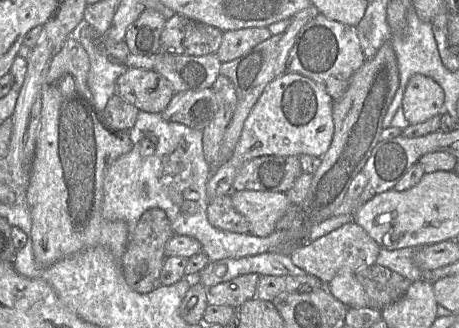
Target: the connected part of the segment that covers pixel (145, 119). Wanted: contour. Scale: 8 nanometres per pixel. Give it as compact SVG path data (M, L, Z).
M139 111L134 132L136 135L155 136L157 139L155 154L143 158L141 163L140 181L144 182L145 190L158 194L163 193L166 186L160 183L160 177L171 175L172 187L176 186L179 188L178 192L183 194L182 211L179 212L177 220L171 223L171 227L177 235L189 236L198 240L202 246L202 252L207 255L209 261L226 258L239 259L284 248L283 245L287 241L287 230L275 230L269 236L259 237L252 234L224 231L209 223L207 183L212 175L212 168L204 157L203 131L192 129L181 123L167 121L159 113Z

